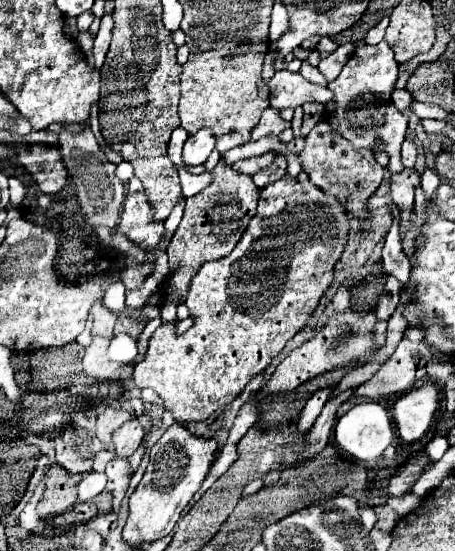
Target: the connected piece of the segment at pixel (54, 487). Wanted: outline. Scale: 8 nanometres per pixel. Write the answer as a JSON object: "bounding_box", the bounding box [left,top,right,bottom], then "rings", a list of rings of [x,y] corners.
{"bounding_box":[37,465,83,517],"rings":[[[51,465],[47,469],[47,489],[43,499],[37,503],[39,517],[65,513],[71,505],[77,503],[77,485],[83,475],[73,475],[61,465]]]}

